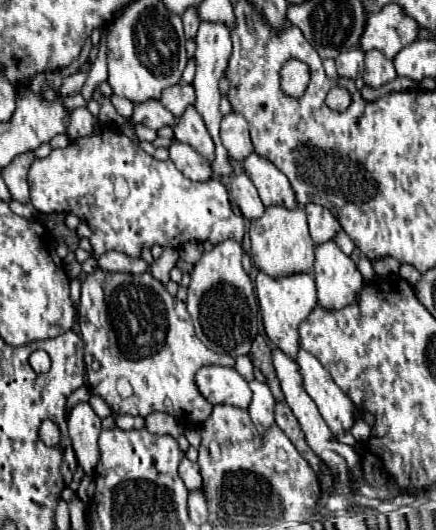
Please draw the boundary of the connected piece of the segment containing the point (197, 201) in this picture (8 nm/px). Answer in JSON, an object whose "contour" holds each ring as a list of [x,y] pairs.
{"contour":[[[115,127],[97,131],[91,137],[77,139],[65,149],[53,149],[45,159],[35,159],[29,169],[29,189],[31,203],[37,211],[45,215],[61,211],[75,213],[91,225],[91,245],[95,257],[107,251],[121,251],[129,257],[139,257],[143,245],[179,249],[189,241],[209,241],[215,245],[227,237],[241,241],[245,235],[245,219],[241,219],[241,215],[235,215],[227,195],[227,187],[219,179],[209,179],[203,183],[191,181],[173,165],[171,159],[159,161],[151,157]]]}

